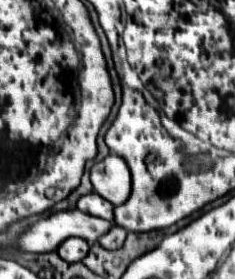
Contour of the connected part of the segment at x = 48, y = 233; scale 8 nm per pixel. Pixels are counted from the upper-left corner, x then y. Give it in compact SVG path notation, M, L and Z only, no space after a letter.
M80 210L54 212L48 218L30 226L16 242L16 248L26 252L52 252L66 238L84 238L86 242L96 242L102 234L114 228L116 222L100 220L96 216L84 214Z

